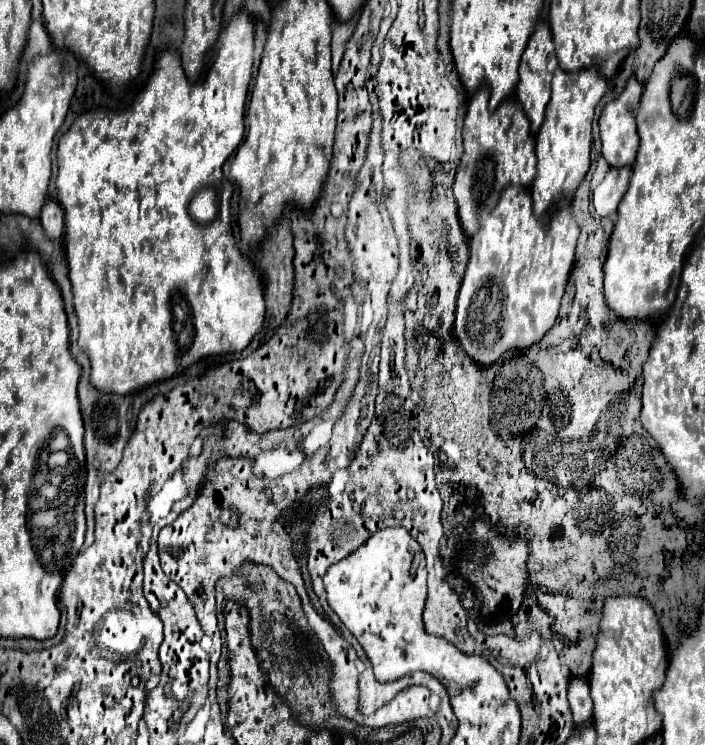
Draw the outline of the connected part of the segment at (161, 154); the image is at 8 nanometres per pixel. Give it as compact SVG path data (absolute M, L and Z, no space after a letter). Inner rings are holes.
M242 10L238 12L230 24L220 32L220 38L214 46L214 56L206 56L206 72L202 72L202 78L198 82L190 82L184 76L180 54L168 50L162 52L156 64L156 70L152 72L146 88L138 94L138 98L132 102L130 108L124 110L92 110L82 114L66 134L58 140L58 202L64 210L64 246L66 246L66 258L70 268L70 282L74 292L74 312L78 316L80 326L80 338L78 346L88 356L92 364L90 372L90 384L94 388L100 388L102 392L116 392L116 394L132 394L142 390L144 386L152 386L156 382L164 382L180 374L184 368L192 366L194 362L210 356L222 356L230 352L242 352L254 334L262 328L264 322L264 286L260 280L260 274L250 266L250 262L238 252L232 236L232 210L230 210L230 198L232 198L232 184L224 176L222 166L230 158L230 154L236 150L236 146L242 142L244 134L244 104L248 96L248 88L252 82L252 62L254 62L254 24L250 16ZM204 188L214 188L218 192L218 214L208 224L198 224L192 220L188 204L190 200Z

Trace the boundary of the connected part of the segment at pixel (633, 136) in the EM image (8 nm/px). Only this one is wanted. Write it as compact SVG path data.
M632 76L624 88L624 92L608 102L602 110L600 116L600 138L602 138L602 156L606 158L606 162L614 168L620 166L632 166L636 152L638 152L638 130L636 130L636 116L638 116L638 108L640 108L640 98L642 98L642 90L644 86Z

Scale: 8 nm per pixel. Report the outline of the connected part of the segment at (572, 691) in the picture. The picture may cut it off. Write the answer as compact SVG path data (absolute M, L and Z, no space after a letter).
M572 678L568 686L568 700L574 714L574 726L592 722L592 698L586 678Z

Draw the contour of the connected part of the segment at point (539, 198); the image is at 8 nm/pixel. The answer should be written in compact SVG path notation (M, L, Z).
M596 68L580 72L556 70L552 80L552 98L546 108L546 118L536 134L536 156L538 156L538 176L532 184L532 202L536 216L546 216L548 210L560 198L572 198L580 182L590 168L592 150L592 118L594 108L606 92L606 80Z

